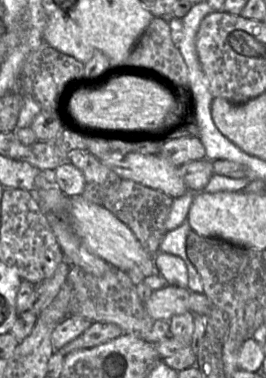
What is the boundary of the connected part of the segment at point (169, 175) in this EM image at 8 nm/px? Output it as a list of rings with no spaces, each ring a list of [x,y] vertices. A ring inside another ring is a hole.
[[[111,150],[108,156],[100,160],[122,180],[132,180],[159,190],[173,199],[183,196],[188,191],[179,167],[172,165],[159,155],[120,153]]]

